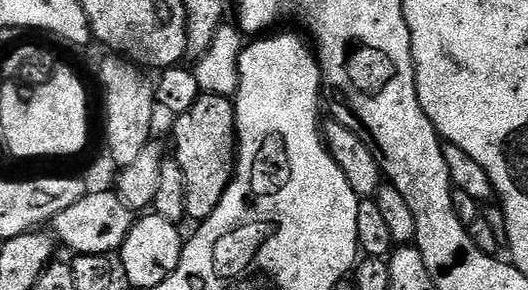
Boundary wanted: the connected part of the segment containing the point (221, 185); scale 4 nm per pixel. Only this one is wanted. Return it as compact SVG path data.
M200 94L197 102L185 110L185 114L174 117L175 123L175 152L173 158L179 163L181 174L185 176L185 210L187 220L202 222L217 210L225 190L231 185L235 176L235 162L237 159L237 133L235 131L235 105L226 96L208 96Z

